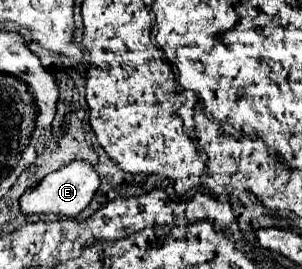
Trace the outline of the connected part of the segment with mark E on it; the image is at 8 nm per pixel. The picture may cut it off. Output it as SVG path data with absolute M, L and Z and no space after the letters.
M79 159L79 161L65 165L59 171L49 173L43 181L39 181L37 187L27 189L23 197L19 199L19 207L21 207L21 213L25 215L55 213L55 215L65 215L65 217L77 217L91 203L99 185L101 185L101 179L99 179L97 169L91 163Z

